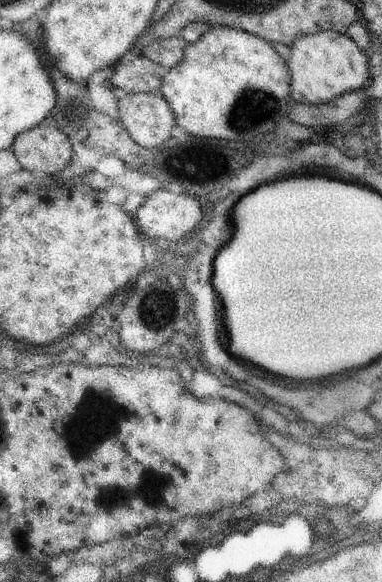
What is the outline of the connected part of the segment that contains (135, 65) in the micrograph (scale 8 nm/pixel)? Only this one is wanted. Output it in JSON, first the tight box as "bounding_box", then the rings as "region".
{"bounding_box":[110,54,168,93],"region":[[[144,54],[135,60],[116,66],[110,81],[127,93],[148,93],[159,90],[168,68],[155,64]]]}

